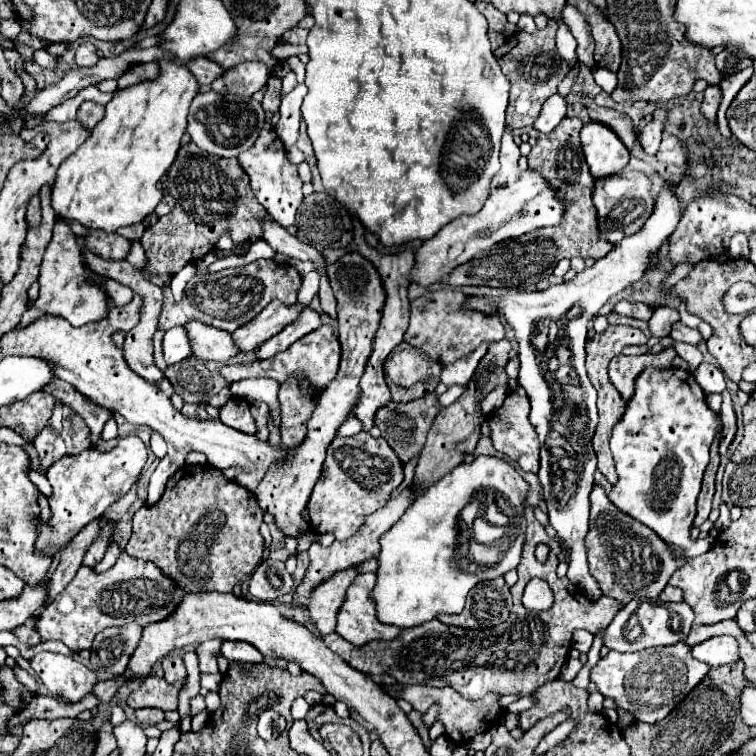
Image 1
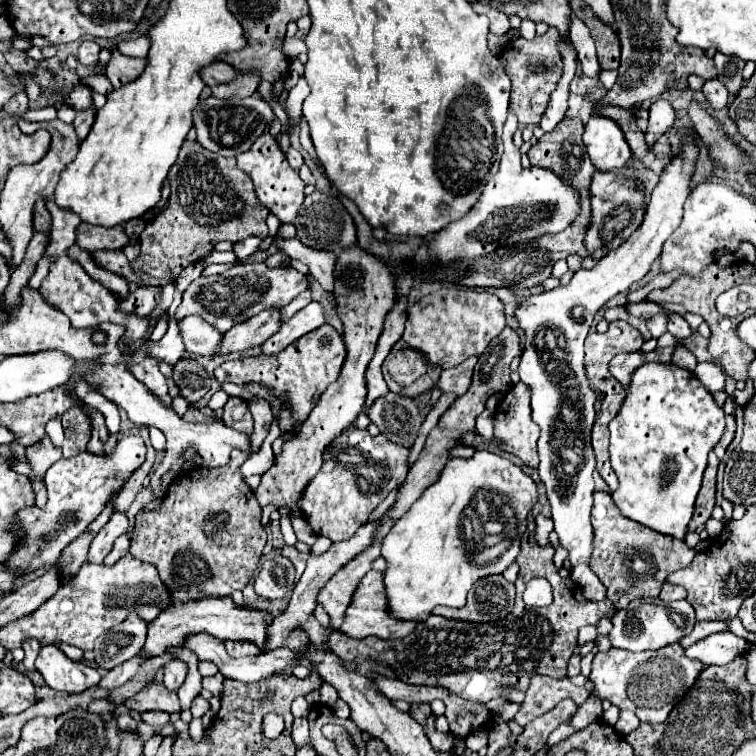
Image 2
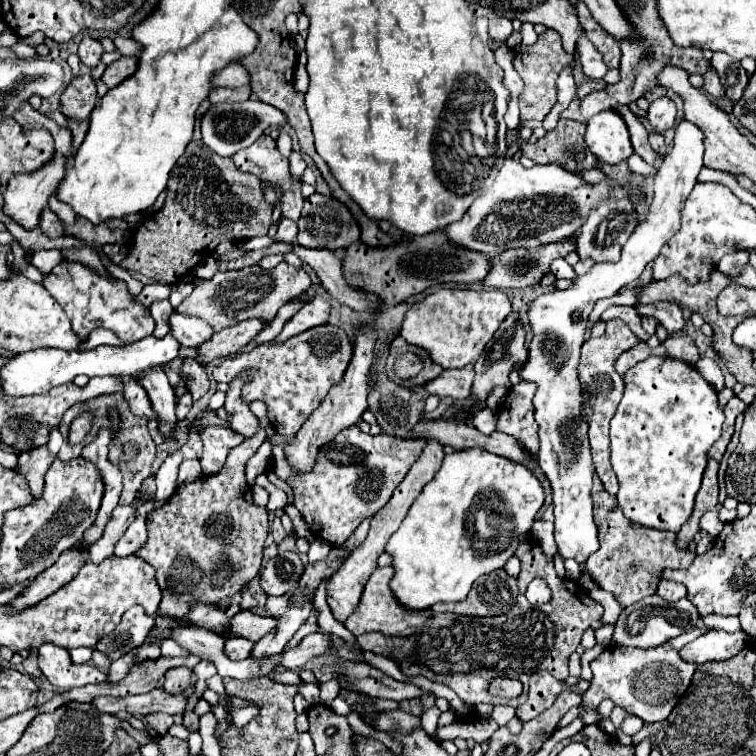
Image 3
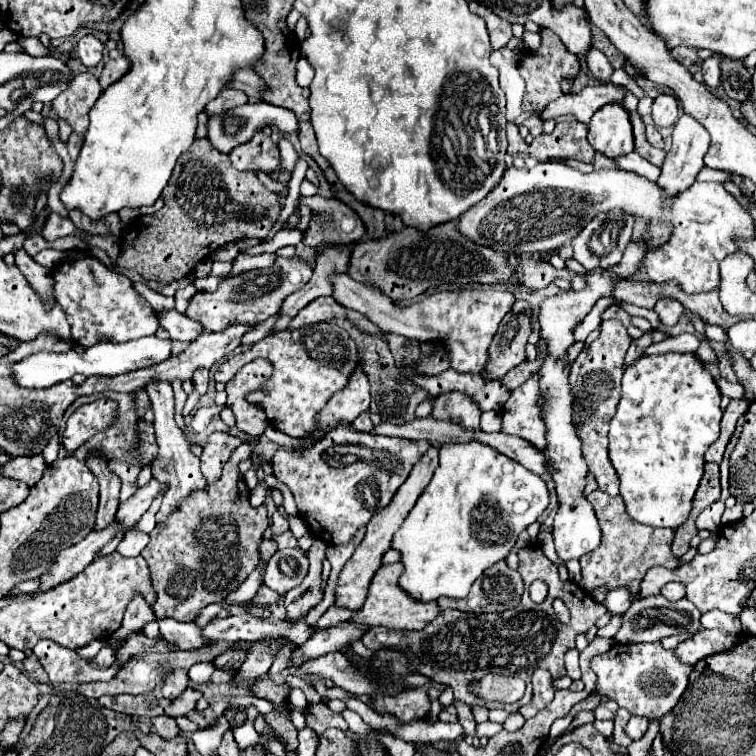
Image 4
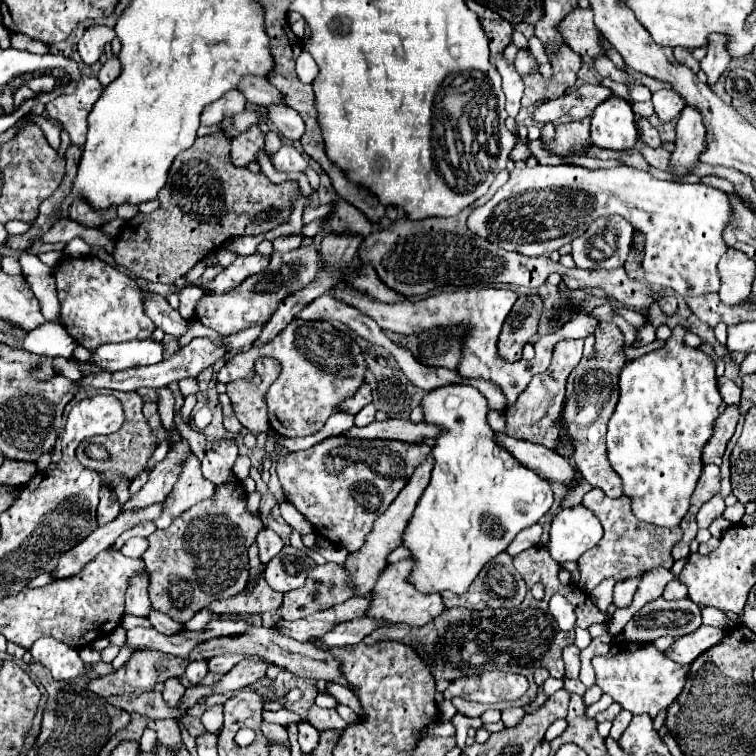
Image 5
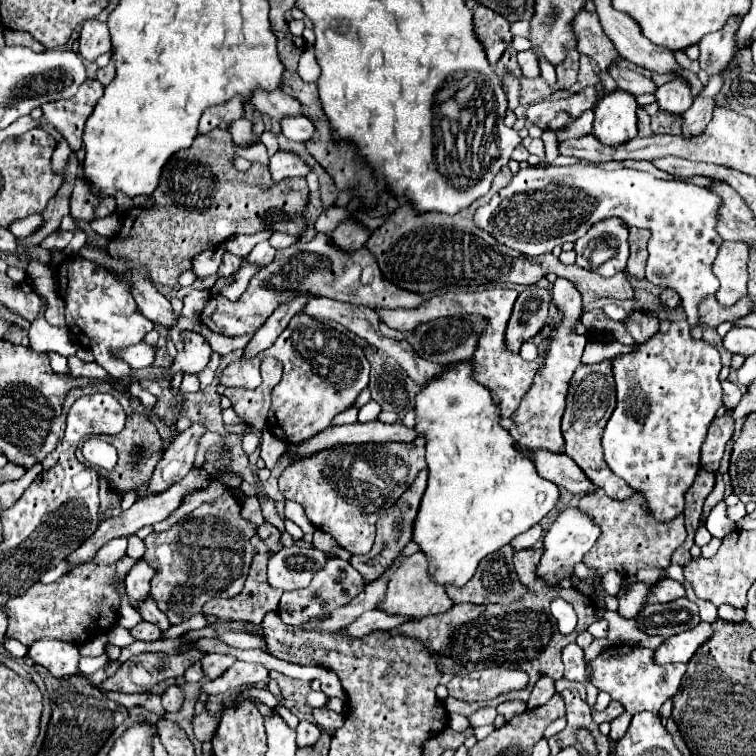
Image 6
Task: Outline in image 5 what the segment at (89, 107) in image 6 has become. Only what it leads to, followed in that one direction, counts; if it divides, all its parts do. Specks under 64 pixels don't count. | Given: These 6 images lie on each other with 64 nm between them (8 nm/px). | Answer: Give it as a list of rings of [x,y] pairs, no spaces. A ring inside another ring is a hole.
[[[82,76],[76,92],[70,96],[60,96],[48,102],[48,114],[58,122],[68,134],[74,146],[82,146],[86,140],[86,118],[102,94],[102,84],[96,76]]]

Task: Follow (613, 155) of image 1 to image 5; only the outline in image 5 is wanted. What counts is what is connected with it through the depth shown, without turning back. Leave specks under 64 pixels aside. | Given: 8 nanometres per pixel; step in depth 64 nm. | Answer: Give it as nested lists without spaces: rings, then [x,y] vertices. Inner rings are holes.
[[[608,98],[592,114],[592,144],[608,150],[628,150],[638,138],[632,104],[624,98]]]

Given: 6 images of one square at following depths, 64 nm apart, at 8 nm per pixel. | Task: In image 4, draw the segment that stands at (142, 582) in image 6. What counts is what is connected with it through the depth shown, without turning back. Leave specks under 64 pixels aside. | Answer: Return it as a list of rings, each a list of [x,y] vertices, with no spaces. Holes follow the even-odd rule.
[[[134,594],[128,608],[126,608],[122,626],[116,630],[116,634],[110,636],[110,646],[118,650],[128,634],[142,630],[144,624],[150,622],[150,620],[156,620],[156,616],[152,614],[152,608],[148,606],[148,602],[144,602],[142,594]]]

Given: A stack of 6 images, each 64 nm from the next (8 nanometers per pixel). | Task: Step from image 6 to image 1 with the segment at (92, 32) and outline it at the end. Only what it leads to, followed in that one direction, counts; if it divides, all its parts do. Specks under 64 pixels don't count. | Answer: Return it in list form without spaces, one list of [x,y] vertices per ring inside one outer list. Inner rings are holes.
[[[82,42],[76,50],[76,64],[78,66],[94,66],[98,62],[96,46],[90,42]]]

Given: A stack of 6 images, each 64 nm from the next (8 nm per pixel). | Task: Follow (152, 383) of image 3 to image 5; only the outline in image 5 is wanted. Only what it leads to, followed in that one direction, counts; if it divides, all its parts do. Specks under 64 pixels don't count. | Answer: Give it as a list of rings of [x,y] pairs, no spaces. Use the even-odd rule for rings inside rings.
[[[160,388],[160,400],[158,400],[158,412],[162,418],[162,424],[166,428],[166,432],[172,428],[172,420],[174,420],[174,396],[168,388]],[[196,456],[188,458],[180,480],[176,482],[174,490],[168,494],[166,502],[164,502],[164,516],[160,516],[154,524],[156,528],[168,528],[184,510],[192,508],[192,504],[204,500],[204,498],[212,498],[212,494],[216,492],[216,484],[208,482],[202,472],[200,472],[200,462],[196,460]]]

